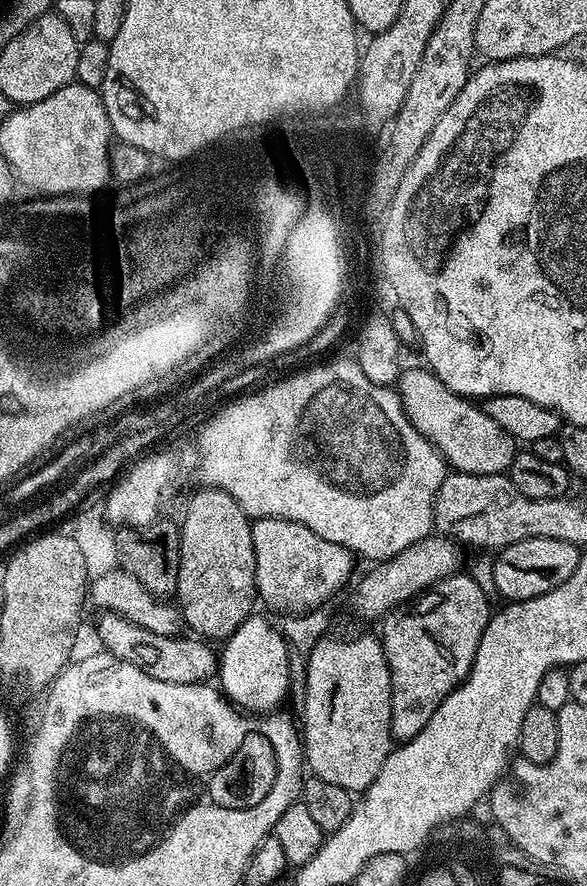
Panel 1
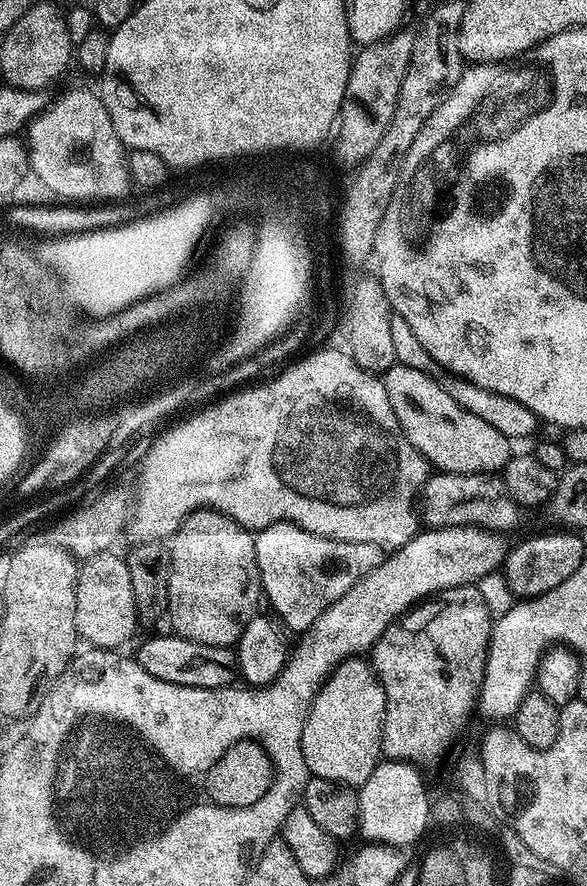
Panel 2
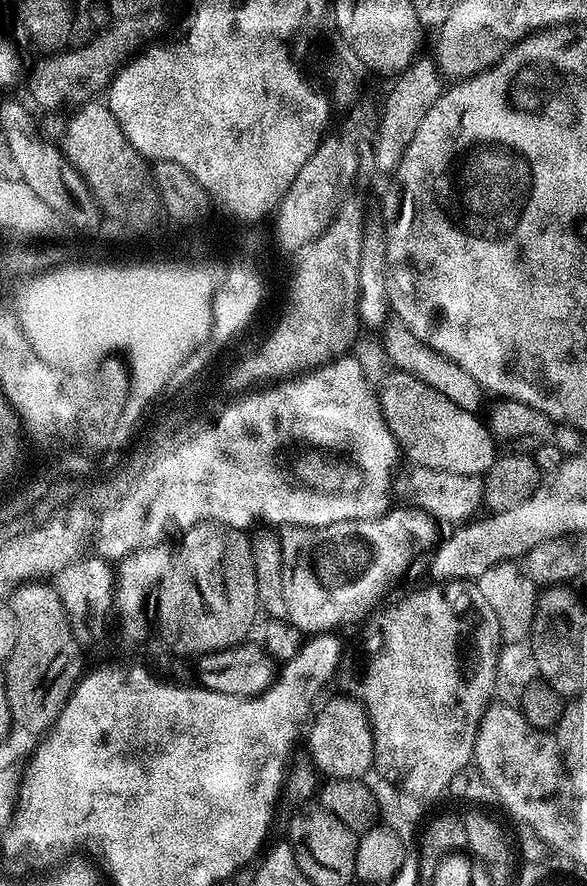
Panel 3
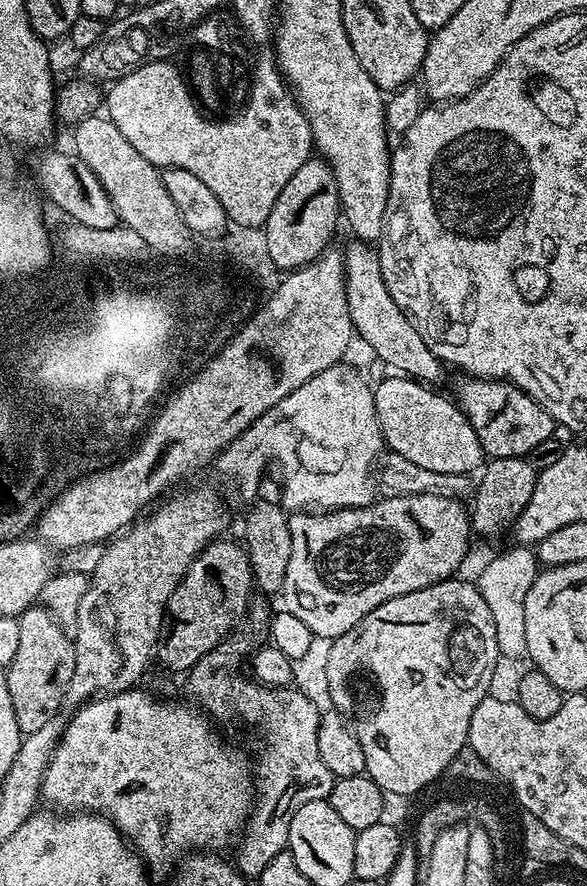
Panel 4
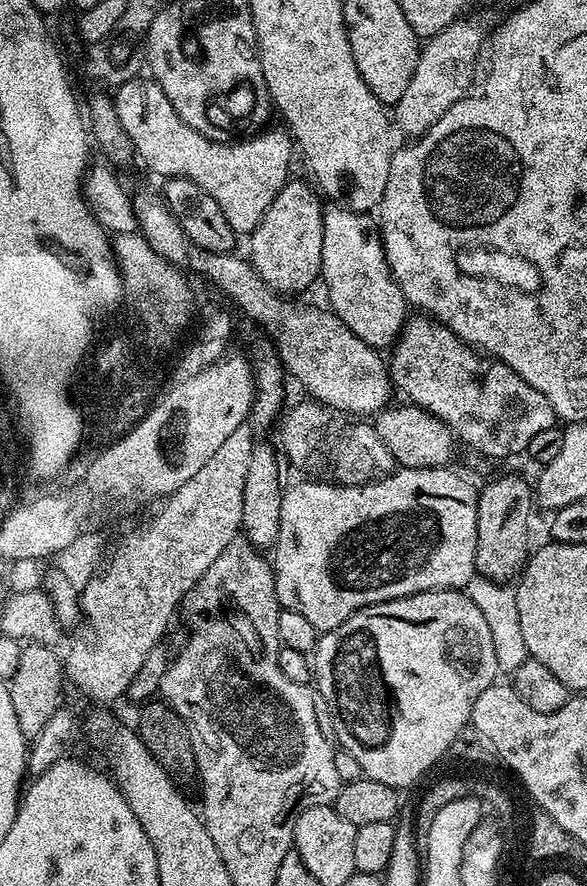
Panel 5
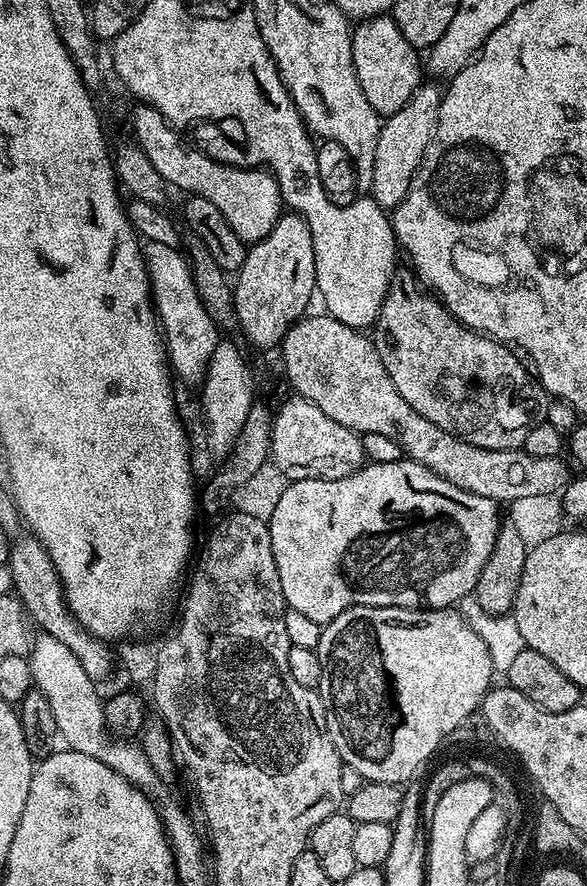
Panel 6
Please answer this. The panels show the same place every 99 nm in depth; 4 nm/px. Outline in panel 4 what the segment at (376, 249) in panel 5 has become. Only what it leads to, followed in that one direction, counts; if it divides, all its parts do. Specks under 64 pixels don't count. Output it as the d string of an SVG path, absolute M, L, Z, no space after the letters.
M352 242L346 251L344 261L344 285L346 298L350 306L350 318L355 335L360 336L372 347L372 352L384 364L389 364L391 371L403 374L421 382L436 382L442 369L442 361L422 342L422 334L414 330L407 314L394 302L386 290L386 282L380 273L380 262L375 251L367 243Z

